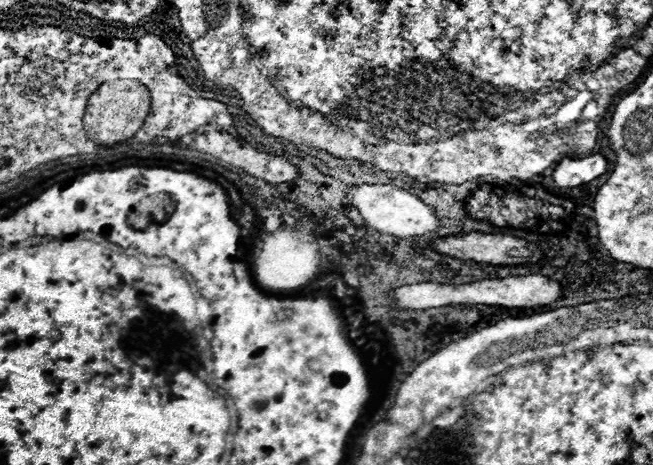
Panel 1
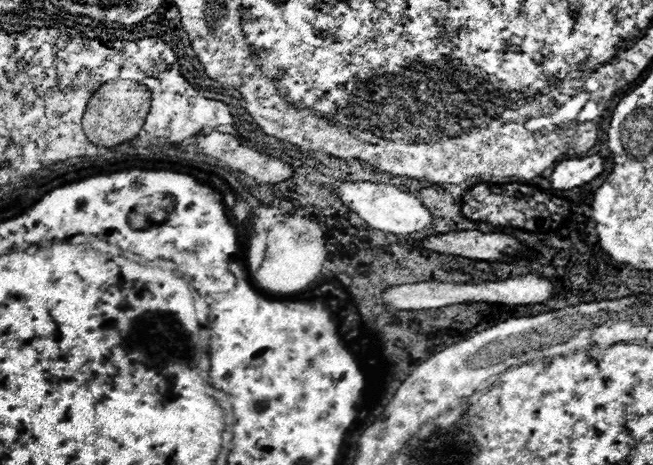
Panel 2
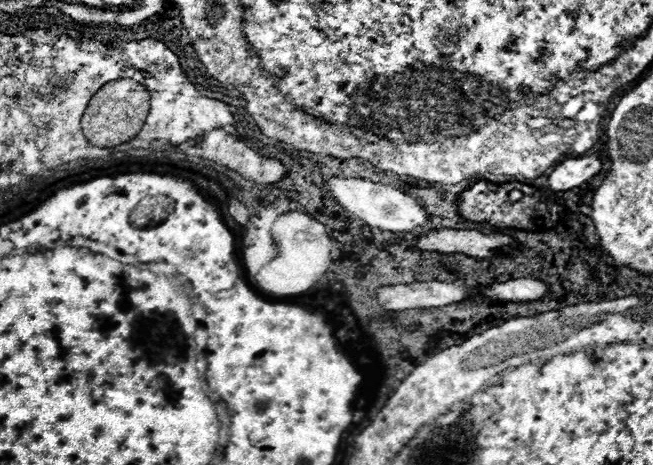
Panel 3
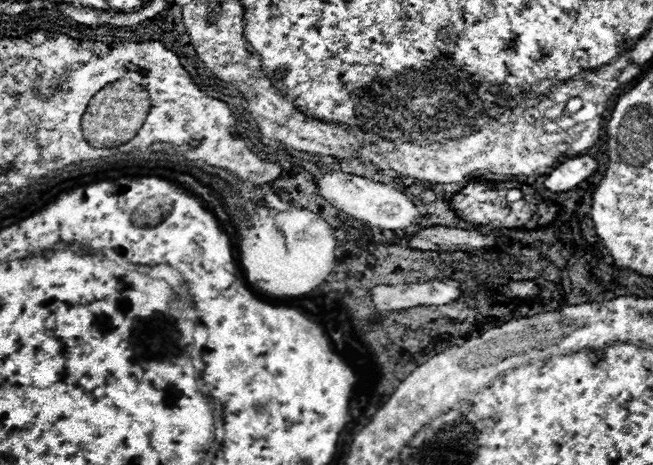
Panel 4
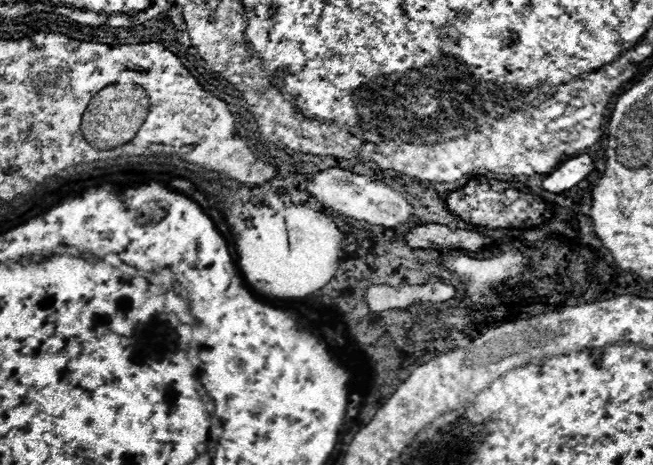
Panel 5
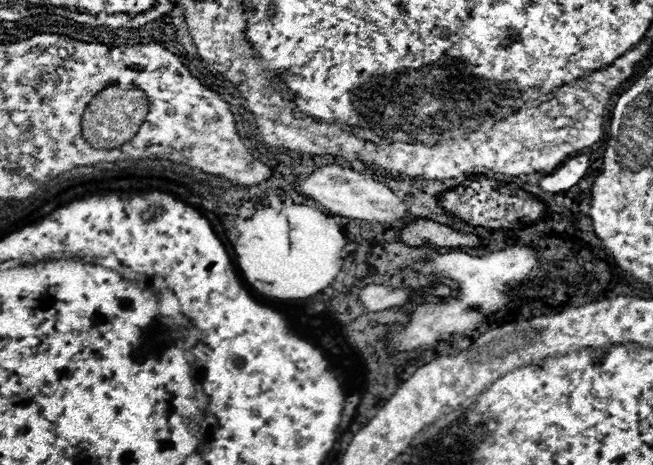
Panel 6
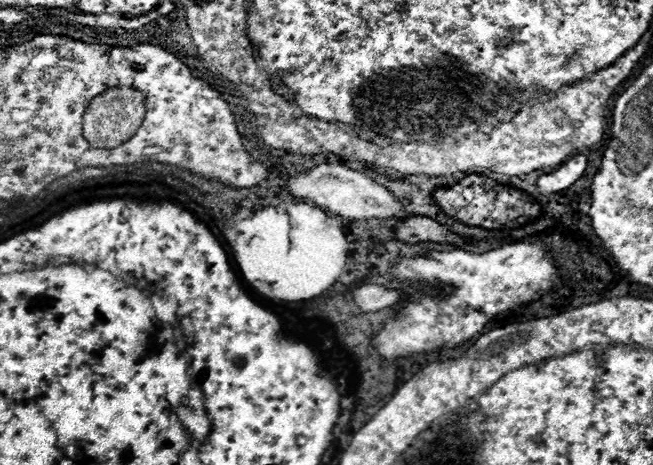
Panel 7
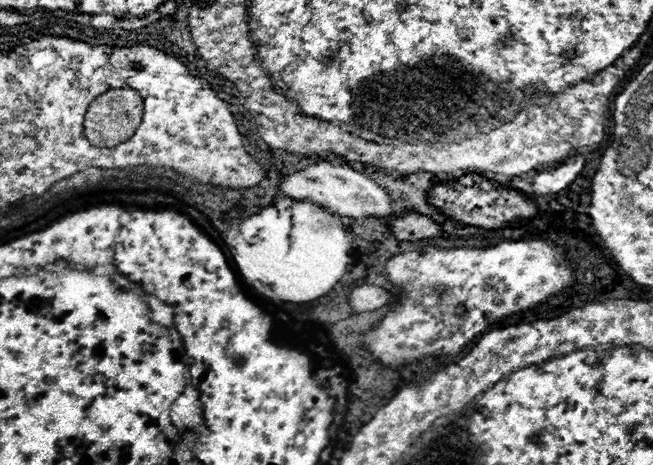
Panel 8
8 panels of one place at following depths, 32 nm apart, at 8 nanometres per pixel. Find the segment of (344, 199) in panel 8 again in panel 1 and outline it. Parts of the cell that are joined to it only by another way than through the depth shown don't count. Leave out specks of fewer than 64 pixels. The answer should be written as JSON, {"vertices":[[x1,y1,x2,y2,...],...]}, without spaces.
{"vertices":[[360,184,346,188,346,198,352,202,352,206,360,212,362,220,368,222,374,230,382,234,392,234,396,238,410,238,410,236,422,236,428,232,436,232,438,218,434,216,432,208,428,208,420,198,410,194,408,190,402,190,392,184]]}

